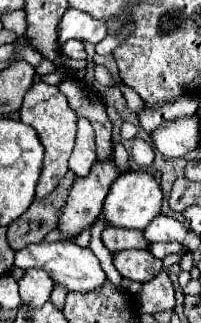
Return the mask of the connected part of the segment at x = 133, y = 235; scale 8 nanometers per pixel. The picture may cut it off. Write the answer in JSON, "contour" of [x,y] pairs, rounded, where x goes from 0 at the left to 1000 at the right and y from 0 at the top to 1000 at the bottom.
{"contour":[[[527,700],[507,718],[507,749],[547,780],[587,780],[587,774],[746,774],[746,749],[716,743],[716,718],[706,712],[597,712],[567,700]]]}

